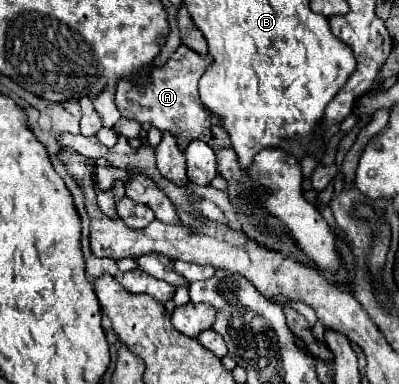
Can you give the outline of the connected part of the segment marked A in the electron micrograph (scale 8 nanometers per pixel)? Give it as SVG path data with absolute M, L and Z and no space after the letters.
M180 45L174 55L162 65L162 67L150 67L150 71L134 83L132 79L120 79L116 87L116 105L122 117L132 121L150 121L152 127L160 131L170 131L178 147L184 151L192 141L210 141L212 139L212 127L218 127L218 117L204 107L200 95L198 95L198 79L202 73L206 73L206 67L210 65L210 55L202 57L188 47Z

